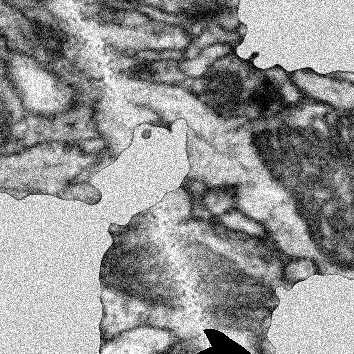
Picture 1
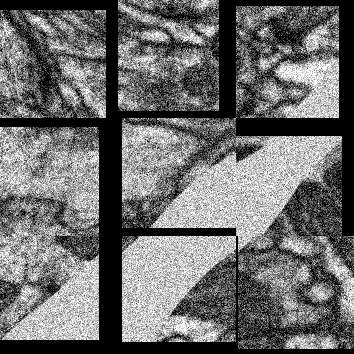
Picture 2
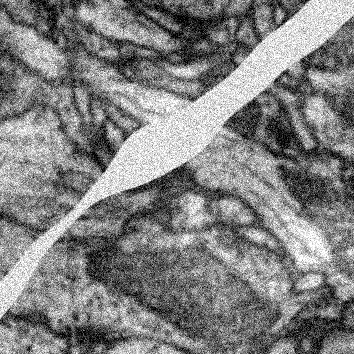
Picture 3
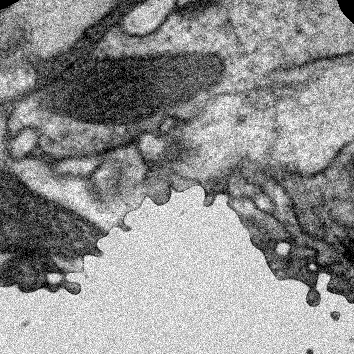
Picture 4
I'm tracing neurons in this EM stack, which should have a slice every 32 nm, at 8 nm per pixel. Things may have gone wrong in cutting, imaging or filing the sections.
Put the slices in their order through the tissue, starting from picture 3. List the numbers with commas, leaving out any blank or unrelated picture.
3, 1, 4, 2

